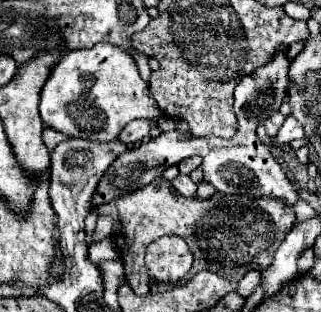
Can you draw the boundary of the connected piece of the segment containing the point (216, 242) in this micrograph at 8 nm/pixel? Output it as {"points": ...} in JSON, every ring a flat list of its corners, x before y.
{"points":[[161,177,153,183,149,183,149,185,133,191,133,193,121,195,121,197,101,205,99,215,111,215,113,239,120,249,129,287,137,295,149,295,149,293,161,291,161,283,157,283,153,277,149,277,149,271,145,267,145,251,147,251,149,243,155,241,155,237,161,237,161,235,185,237,185,241,187,241,187,245,193,253,193,259,195,259,189,275,195,275,197,271,209,269,209,271,213,271,221,277,227,277,231,281,239,281,251,269,263,271,263,269,271,267,277,247,281,245,285,235,295,225,293,207,289,203,277,199,277,197,269,197,269,195,225,195,225,193,217,191,209,199,199,199,199,197,187,199,181,193,177,193,177,189,171,185,171,181,161,179]]}

